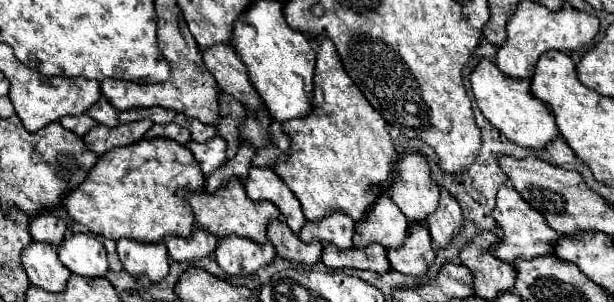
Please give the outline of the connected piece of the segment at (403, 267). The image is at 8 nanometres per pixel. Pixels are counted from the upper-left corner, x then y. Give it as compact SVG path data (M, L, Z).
M411 223L405 245L401 249L389 249L387 255L395 271L409 277L425 277L435 261L435 249L427 225Z

